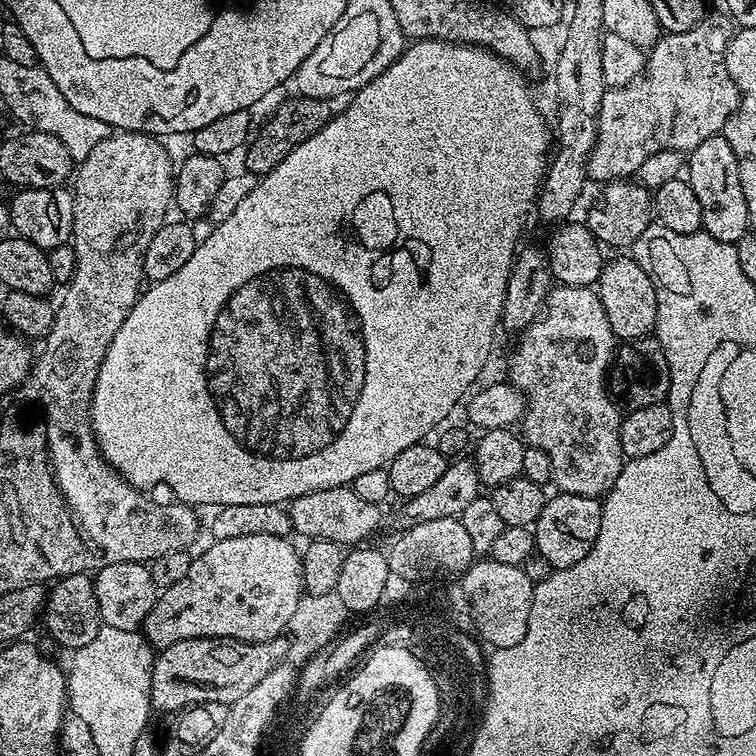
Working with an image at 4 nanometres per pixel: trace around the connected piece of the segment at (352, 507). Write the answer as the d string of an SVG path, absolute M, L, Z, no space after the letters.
M355 487L327 488L302 494L287 505L292 527L308 540L329 540L341 546L358 546L384 520L384 508L374 502L362 502Z

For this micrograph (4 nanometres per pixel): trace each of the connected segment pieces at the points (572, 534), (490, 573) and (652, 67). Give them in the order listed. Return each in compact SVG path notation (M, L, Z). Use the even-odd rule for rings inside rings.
M557 491L556 496L549 495L542 506L542 514L538 514L534 531L536 534L536 552L550 562L553 570L566 570L586 554L594 546L594 542L600 540L602 530L603 503L595 496L583 496L582 494L570 494Z
M480 558L473 561L471 567L462 574L460 582L466 604L476 610L476 618L484 636L498 646L510 646L518 642L524 632L528 600L534 594L534 585L526 577L523 567Z
M711 18L701 20L690 30L669 31L652 44L647 53L647 67L639 79L624 88L605 91L596 118L596 141L587 158L589 181L607 182L631 177L650 154L671 148L687 154L706 142L706 138L723 133L724 123L736 113L740 104L738 86L734 86L734 78L730 78L724 61L729 39L727 26L715 24Z

